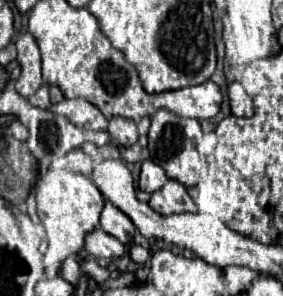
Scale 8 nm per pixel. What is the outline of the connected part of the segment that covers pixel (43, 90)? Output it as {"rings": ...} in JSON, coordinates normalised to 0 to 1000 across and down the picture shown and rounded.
{"rings":[[[152,284],[110,331],[102,331],[102,345],[117,351],[117,358],[131,358],[131,365],[173,365],[180,358],[180,345],[173,345],[173,297]]]}

